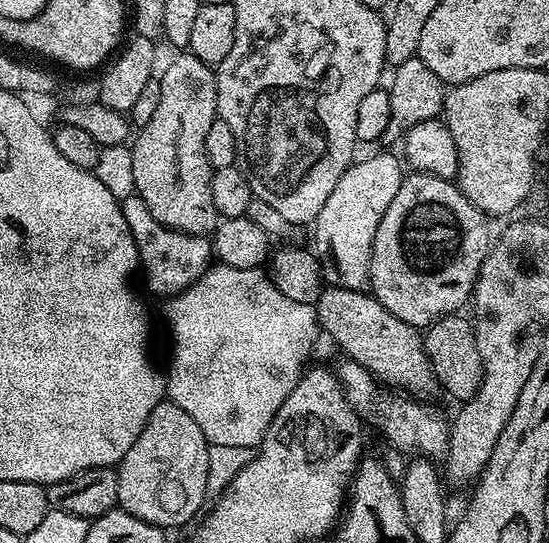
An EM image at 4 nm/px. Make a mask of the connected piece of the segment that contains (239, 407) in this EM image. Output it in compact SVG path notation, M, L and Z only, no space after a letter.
M221 264L211 265L205 274L200 276L198 282L192 283L184 292L175 294L173 298L165 303L166 322L170 325L170 334L174 337L174 347L170 350L170 374L165 375L166 394L169 401L175 402L196 424L200 424L200 432L204 432L206 441L211 447L227 446L230 450L246 450L257 448L262 444L262 438L268 432L276 412L280 412L280 404L288 400L292 388L301 380L304 371L307 369L306 357L314 350L314 341L320 338L320 327L318 325L318 311L313 305L308 303L300 304L299 301L293 301L284 293L275 288L273 280L265 269L259 268L232 268Z

